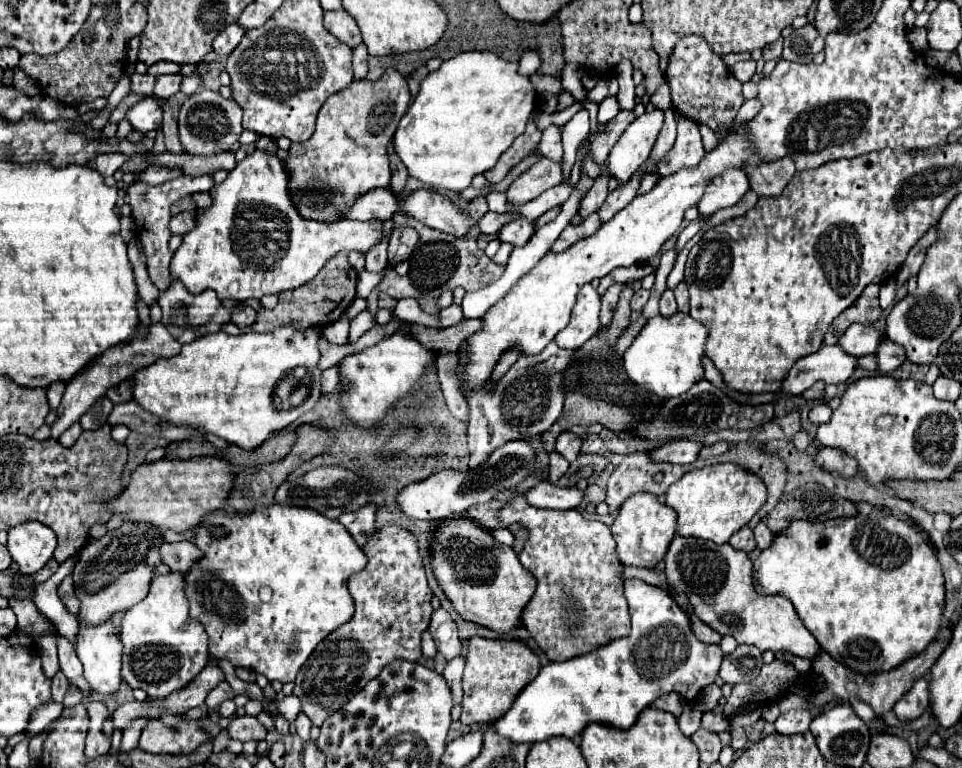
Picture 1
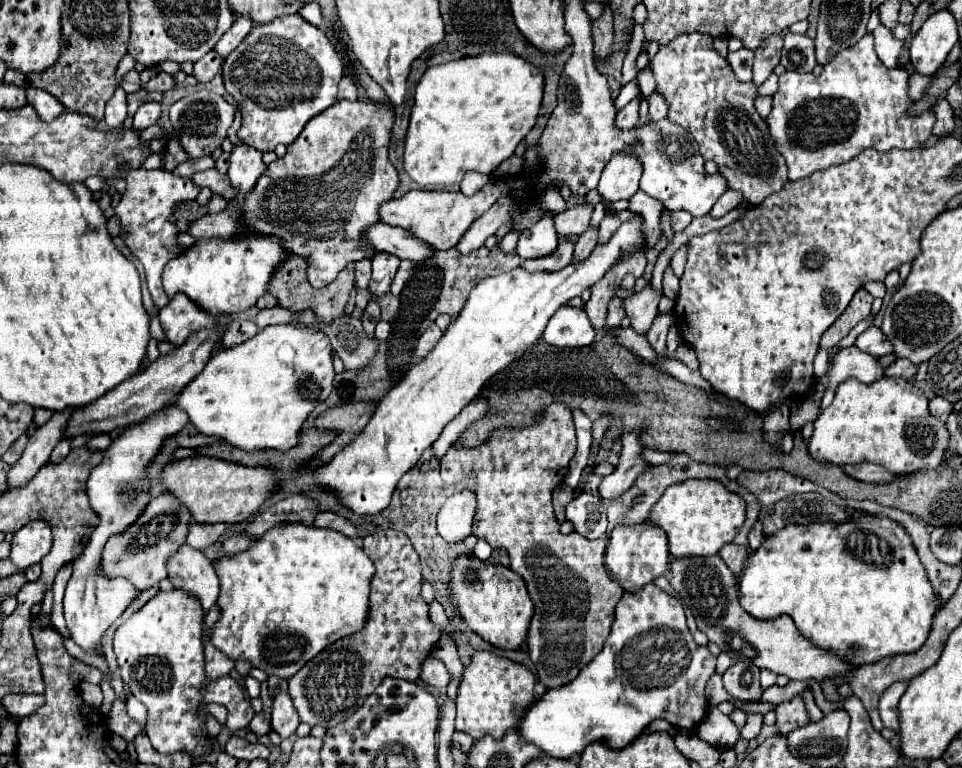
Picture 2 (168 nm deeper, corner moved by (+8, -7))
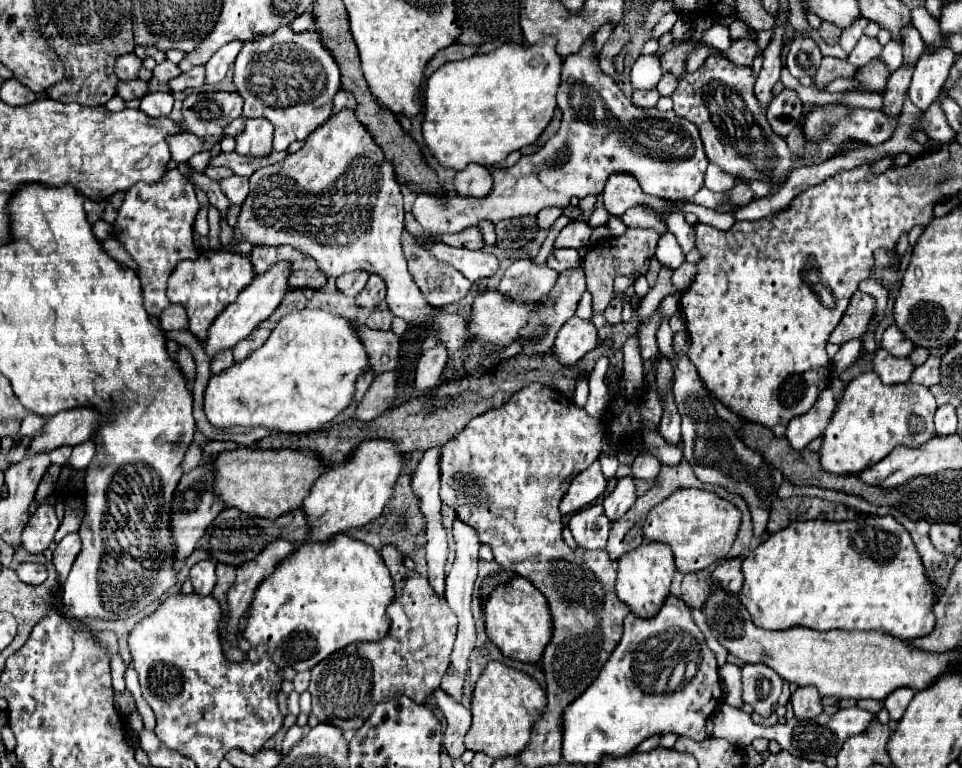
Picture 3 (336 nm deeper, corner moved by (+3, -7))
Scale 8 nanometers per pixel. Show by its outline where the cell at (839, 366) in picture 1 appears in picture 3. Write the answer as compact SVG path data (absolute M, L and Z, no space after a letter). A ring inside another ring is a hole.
M879 350L873 358L873 370L885 384L899 384L911 378L911 370L915 370L915 364L909 358L895 358L885 350Z

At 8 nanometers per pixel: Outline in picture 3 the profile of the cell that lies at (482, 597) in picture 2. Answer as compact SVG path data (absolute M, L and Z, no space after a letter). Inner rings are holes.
M519 576L509 584L497 586L483 604L483 618L487 636L503 652L503 656L527 664L537 664L543 658L545 644L553 634L553 618L549 614L547 598L529 580Z

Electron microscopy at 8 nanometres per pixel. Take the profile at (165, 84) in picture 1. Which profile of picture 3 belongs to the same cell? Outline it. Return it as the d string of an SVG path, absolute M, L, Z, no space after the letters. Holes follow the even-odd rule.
M163 60L163 62L157 64L155 70L153 70L153 76L155 76L159 82L169 82L171 78L177 78L179 74L181 74L179 66L173 64L173 62L169 62L169 60Z

